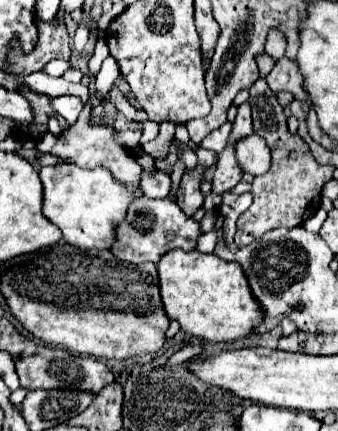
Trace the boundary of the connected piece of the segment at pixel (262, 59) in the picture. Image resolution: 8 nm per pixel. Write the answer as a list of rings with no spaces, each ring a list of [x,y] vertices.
[[[262,53],[256,58],[258,69],[260,69],[260,77],[266,77],[270,73],[270,69],[276,65],[276,59],[270,57],[268,53]]]

